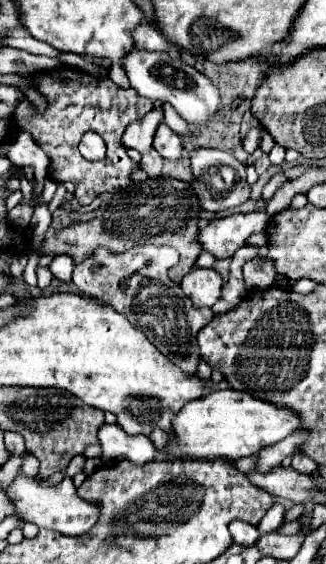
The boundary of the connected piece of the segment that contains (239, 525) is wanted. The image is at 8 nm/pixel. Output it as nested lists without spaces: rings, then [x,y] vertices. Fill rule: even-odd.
[[[233,520],[233,524],[229,526],[229,530],[233,532],[233,540],[237,544],[245,544],[245,546],[251,546],[253,542],[259,540],[261,532],[257,530],[257,526],[253,524],[245,524],[243,520]]]

